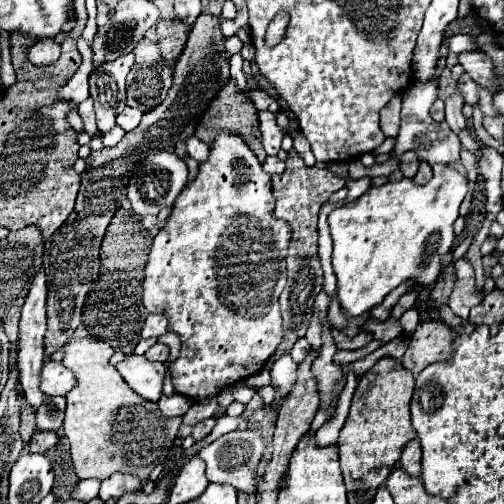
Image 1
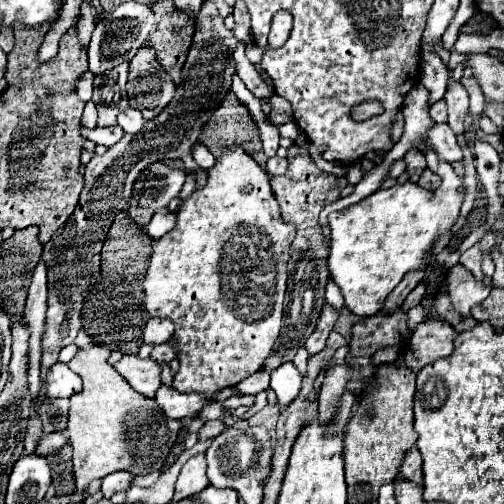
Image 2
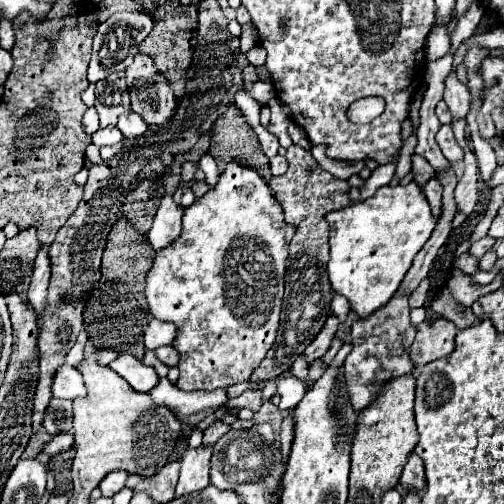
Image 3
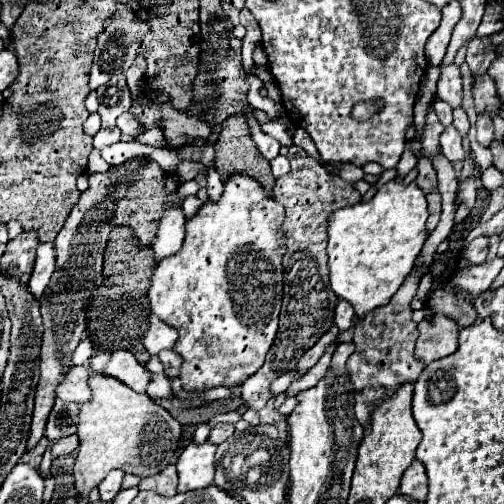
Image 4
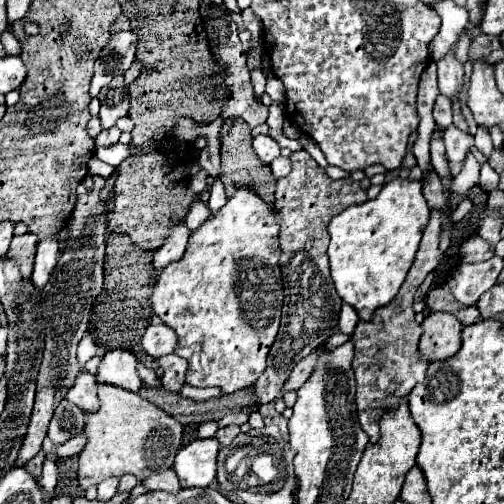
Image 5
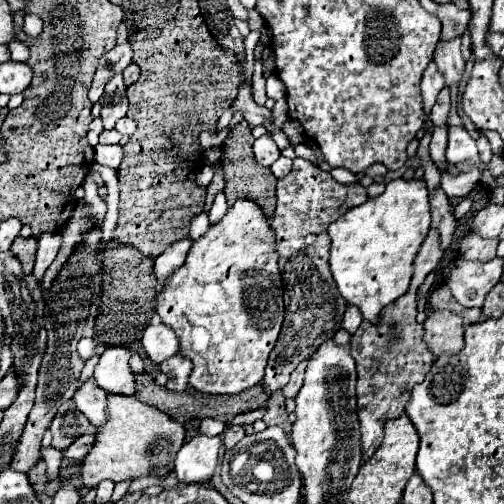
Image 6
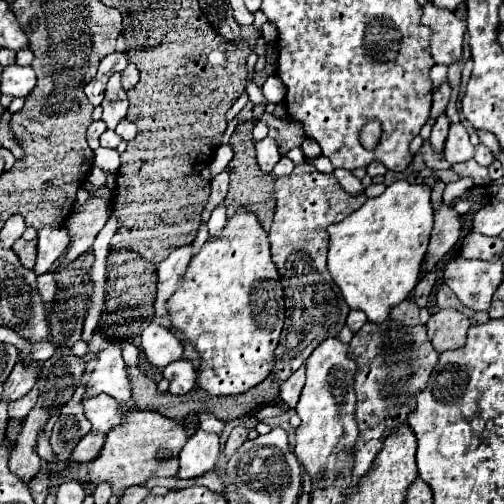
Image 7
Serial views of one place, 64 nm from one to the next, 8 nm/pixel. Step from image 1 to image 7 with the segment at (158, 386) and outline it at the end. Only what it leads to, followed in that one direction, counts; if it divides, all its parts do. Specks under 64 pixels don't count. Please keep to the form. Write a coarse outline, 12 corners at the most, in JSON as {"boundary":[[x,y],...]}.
{"boundary":[[118,344],[98,354],[86,392],[130,400]]}

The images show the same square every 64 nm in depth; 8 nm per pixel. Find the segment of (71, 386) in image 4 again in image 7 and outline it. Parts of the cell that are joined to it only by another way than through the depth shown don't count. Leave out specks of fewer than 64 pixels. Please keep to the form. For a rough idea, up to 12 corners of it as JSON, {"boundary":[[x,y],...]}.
{"boundary":[[86,394],[80,404],[102,434],[120,422],[118,402]]}

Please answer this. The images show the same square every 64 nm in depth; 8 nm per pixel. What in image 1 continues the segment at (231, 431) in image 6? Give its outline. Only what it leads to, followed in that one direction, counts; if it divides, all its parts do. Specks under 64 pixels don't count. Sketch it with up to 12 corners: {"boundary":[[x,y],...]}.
{"boundary":[[206,418],[194,424],[192,438],[198,442],[210,434],[216,420]]}

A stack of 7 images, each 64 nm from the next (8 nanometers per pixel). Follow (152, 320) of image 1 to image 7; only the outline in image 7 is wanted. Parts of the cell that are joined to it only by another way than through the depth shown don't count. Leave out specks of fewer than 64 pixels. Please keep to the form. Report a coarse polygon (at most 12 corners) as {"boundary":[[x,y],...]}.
{"boundary":[[156,322],[142,332],[148,362],[164,368],[182,358],[182,342]]}

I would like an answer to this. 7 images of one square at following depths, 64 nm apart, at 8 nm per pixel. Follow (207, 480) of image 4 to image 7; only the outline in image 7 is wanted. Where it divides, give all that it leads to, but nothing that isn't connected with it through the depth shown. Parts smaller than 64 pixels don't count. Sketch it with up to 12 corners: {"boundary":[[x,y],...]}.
{"boundary":[[198,430],[180,450],[178,478],[214,470],[220,454],[216,434]]}

